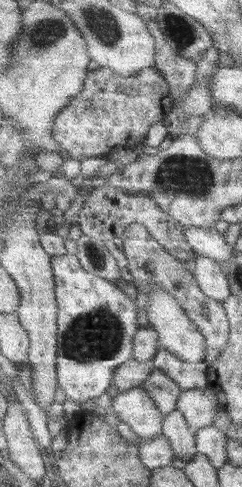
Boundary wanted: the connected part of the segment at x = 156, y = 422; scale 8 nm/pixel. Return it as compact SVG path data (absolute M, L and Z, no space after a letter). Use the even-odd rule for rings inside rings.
M142 387L115 392L114 411L136 433L140 441L150 441L163 433L165 414Z

